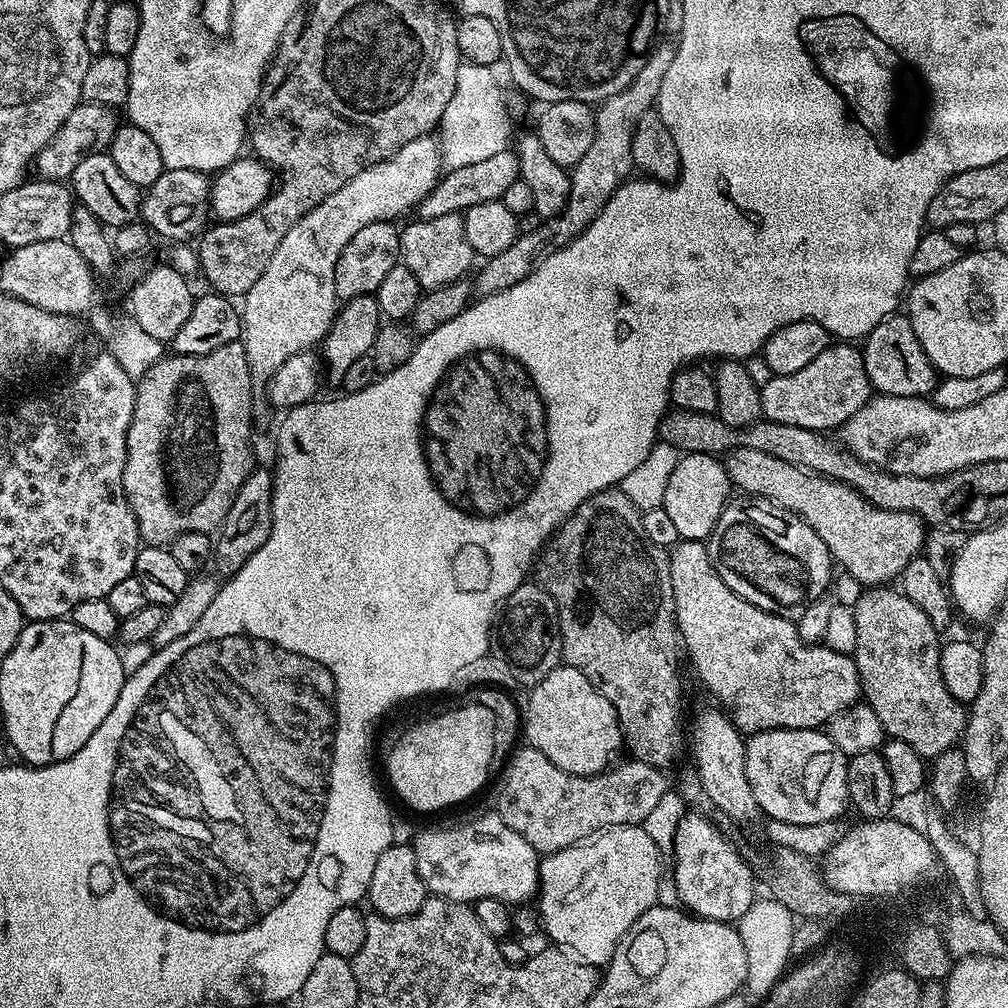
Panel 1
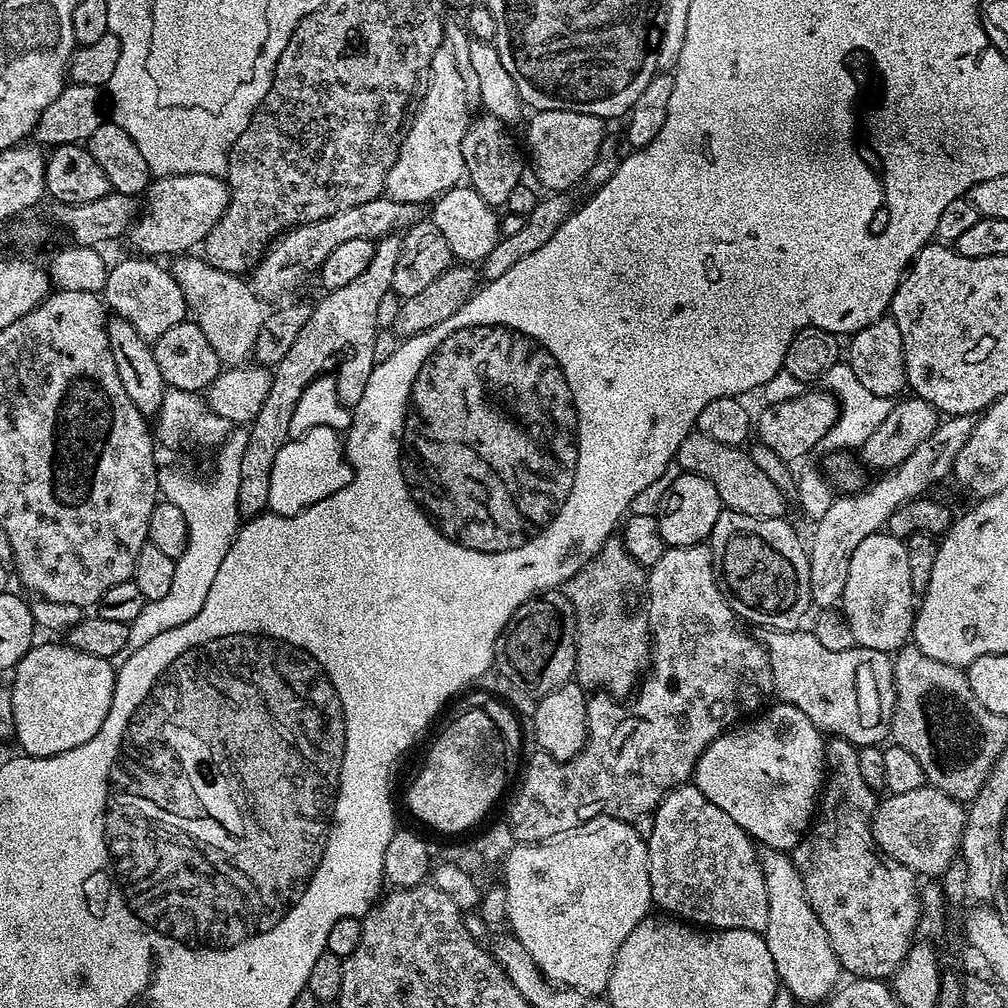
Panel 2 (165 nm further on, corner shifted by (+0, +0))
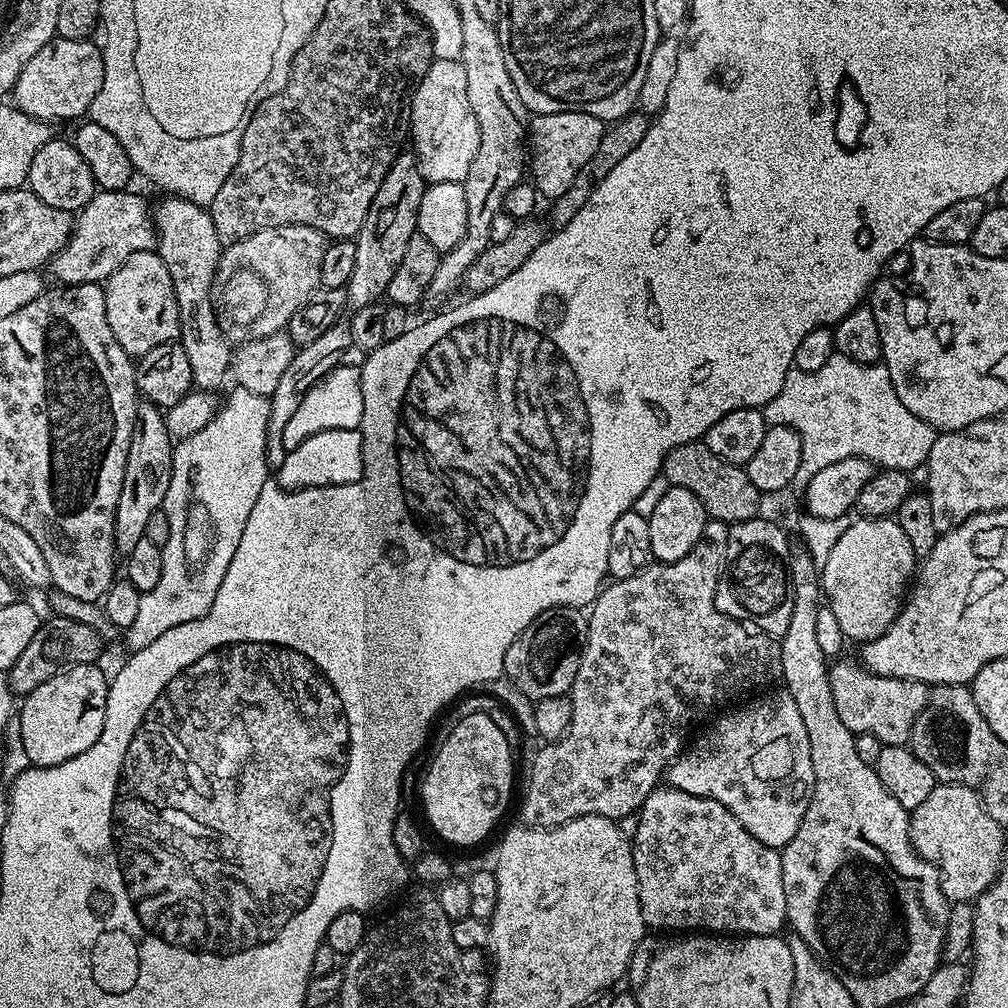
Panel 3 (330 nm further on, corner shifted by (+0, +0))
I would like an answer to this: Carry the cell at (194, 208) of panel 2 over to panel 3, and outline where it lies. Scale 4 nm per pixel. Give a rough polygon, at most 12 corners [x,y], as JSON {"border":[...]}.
{"border":[[97,191],[50,262],[61,285],[100,284],[156,248],[150,204]]}

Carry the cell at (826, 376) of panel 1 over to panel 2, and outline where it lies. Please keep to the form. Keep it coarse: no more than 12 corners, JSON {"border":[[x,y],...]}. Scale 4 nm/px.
{"border":[[827,390],[769,404],[759,443],[796,462],[820,448],[840,413]]}

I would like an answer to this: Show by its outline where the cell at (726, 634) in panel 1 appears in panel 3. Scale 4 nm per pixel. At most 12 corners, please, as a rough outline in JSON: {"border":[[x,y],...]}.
{"border":[[837,659],[842,722],[882,746],[907,745],[929,685]]}

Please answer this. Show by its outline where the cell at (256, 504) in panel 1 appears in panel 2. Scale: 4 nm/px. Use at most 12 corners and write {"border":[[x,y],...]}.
{"border":[[401,237],[376,241],[366,274],[315,301],[247,425],[241,517],[268,507],[274,458],[302,392],[356,356],[375,365],[378,302]]}

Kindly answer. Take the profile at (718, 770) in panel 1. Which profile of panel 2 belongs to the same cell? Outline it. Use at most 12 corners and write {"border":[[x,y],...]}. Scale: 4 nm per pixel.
{"border":[[764,848],[762,935],[797,1002],[827,1001],[842,969],[787,852]]}

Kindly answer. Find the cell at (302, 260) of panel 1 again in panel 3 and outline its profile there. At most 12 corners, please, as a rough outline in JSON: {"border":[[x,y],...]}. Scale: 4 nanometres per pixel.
{"border":[[433,59],[410,96],[428,184],[463,184],[478,122],[459,60]]}

